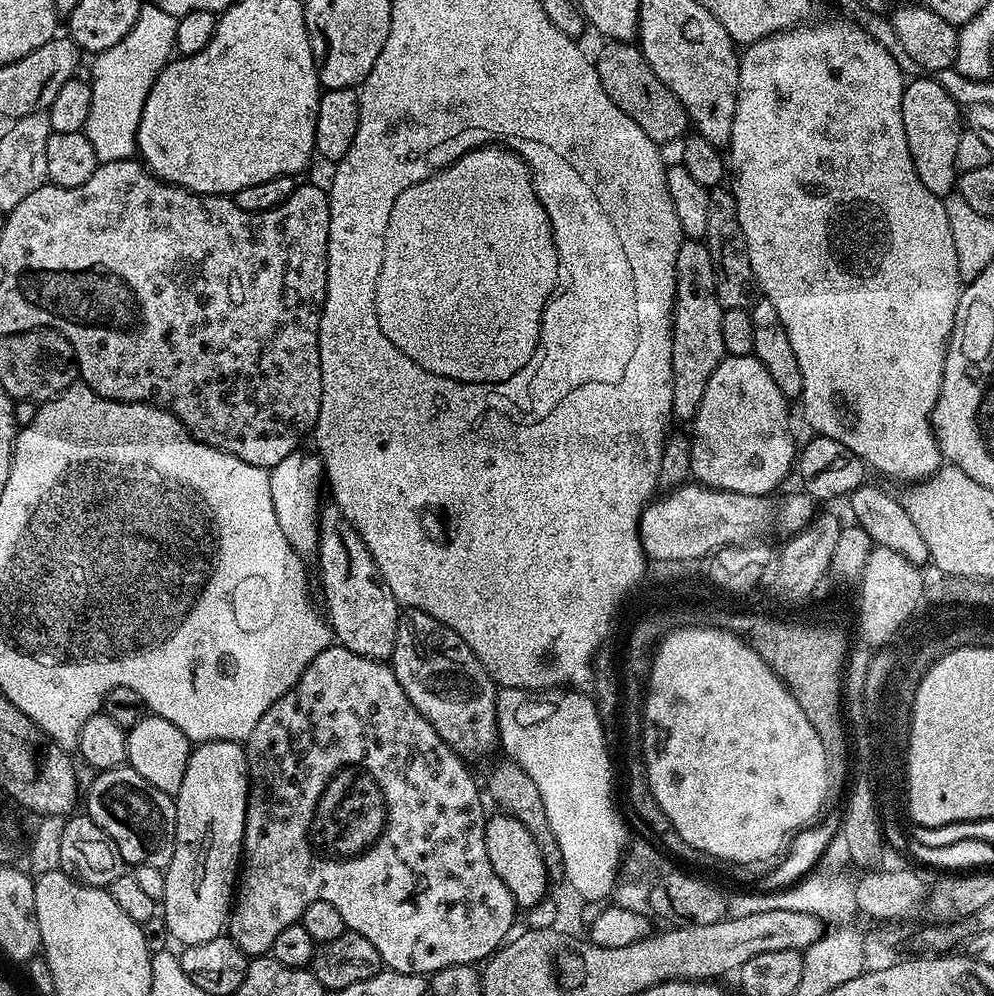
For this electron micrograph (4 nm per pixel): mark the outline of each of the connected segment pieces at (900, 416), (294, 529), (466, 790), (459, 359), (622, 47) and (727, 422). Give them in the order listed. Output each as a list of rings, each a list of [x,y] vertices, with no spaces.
[[[840,19],[844,20],[824,20],[821,24],[812,22],[786,32],[776,32],[743,49],[734,130],[732,141],[726,146],[730,157],[730,191],[736,197],[738,222],[742,222],[742,234],[746,238],[750,266],[754,266],[757,289],[763,299],[778,310],[778,318],[782,318],[782,326],[786,326],[786,338],[790,338],[794,358],[798,358],[802,370],[800,400],[804,404],[805,422],[813,428],[815,435],[842,443],[873,473],[881,472],[892,480],[919,482],[928,479],[942,466],[940,447],[932,432],[932,411],[942,390],[948,340],[952,336],[962,291],[958,254],[954,251],[954,234],[950,234],[950,218],[946,218],[943,199],[930,194],[930,190],[922,186],[922,178],[918,178],[918,170],[914,170],[910,158],[906,126],[902,126],[904,72],[895,58],[881,44],[874,42],[866,30],[853,24],[851,19]]]
[[[297,450],[286,454],[278,466],[270,469],[270,498],[274,498],[274,514],[278,517],[278,527],[286,534],[286,542],[301,554],[315,553],[320,546],[320,525],[322,523],[322,503],[320,488],[325,487],[324,463],[315,451]]]
[[[339,646],[322,650],[322,654],[318,654],[310,666],[306,666],[296,685],[282,698],[278,698],[278,702],[274,702],[274,706],[270,706],[262,718],[258,718],[258,726],[254,726],[247,738],[246,751],[250,787],[242,875],[226,925],[226,935],[244,951],[245,956],[255,958],[271,953],[274,938],[278,938],[286,926],[297,923],[310,902],[319,900],[330,902],[330,906],[336,907],[338,914],[342,914],[345,929],[362,934],[362,938],[374,942],[374,950],[378,950],[385,969],[402,974],[427,977],[446,966],[476,966],[487,961],[509,939],[518,909],[510,890],[506,890],[502,878],[494,874],[494,866],[490,866],[490,857],[486,855],[486,811],[481,785],[480,788],[476,785],[468,769],[471,767],[464,757],[446,746],[446,742],[438,738],[438,730],[434,730],[434,726],[430,726],[430,722],[426,722],[426,718],[414,710],[410,698],[406,698],[406,690],[398,686],[398,678],[387,663],[359,656]]]
[[[477,146],[467,152],[466,155],[459,156],[452,164],[448,165],[448,167],[442,168],[440,171],[434,173],[433,176],[427,176],[422,182],[418,182],[414,186],[402,190],[402,194],[398,194],[398,198],[394,198],[394,210],[390,210],[390,222],[386,226],[384,253],[382,254],[382,270],[378,274],[378,282],[376,283],[376,317],[378,318],[378,326],[382,330],[382,334],[386,334],[386,338],[390,338],[390,342],[394,342],[394,346],[398,346],[398,350],[402,350],[402,354],[406,354],[406,358],[418,362],[418,366],[421,366],[424,370],[432,374],[438,374],[439,377],[450,377],[452,380],[460,380],[467,384],[479,384],[481,386],[500,384],[504,381],[504,376],[508,376],[510,372],[514,372],[520,364],[530,362],[530,358],[536,355],[536,349],[540,342],[540,323],[544,317],[544,307],[548,305],[548,301],[551,300],[553,292],[556,291],[559,265],[560,259],[558,258],[556,243],[552,237],[550,218],[546,214],[546,210],[534,190],[534,186],[532,185],[532,172],[528,169],[528,163],[526,163],[521,156],[517,156],[511,148],[505,148],[503,146]]]
[[[608,42],[603,46],[605,48],[601,50],[600,57],[595,57],[594,63],[598,82],[602,82],[602,90],[610,94],[610,102],[614,102],[622,114],[634,118],[655,144],[667,146],[671,140],[683,141],[690,128],[686,110],[664,85],[662,78],[650,70],[650,62],[646,62],[639,47],[632,42]]]
[[[725,355],[718,370],[710,374],[710,382],[706,382],[702,406],[698,406],[696,419],[691,425],[691,475],[706,488],[767,497],[768,492],[774,491],[797,463],[798,443],[788,425],[788,408],[790,401],[784,397],[782,390],[778,390],[778,386],[774,386],[774,378],[770,378],[766,366],[762,366],[756,356]]]

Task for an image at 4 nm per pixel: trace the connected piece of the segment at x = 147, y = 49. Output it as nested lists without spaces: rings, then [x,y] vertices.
[[[155,2],[141,3],[138,18],[134,26],[130,26],[130,34],[122,38],[122,42],[110,46],[110,50],[95,53],[92,64],[92,97],[90,98],[90,118],[86,118],[84,136],[94,146],[94,154],[100,164],[130,160],[137,155],[136,135],[138,122],[142,122],[142,106],[146,106],[146,98],[158,78],[158,74],[173,59],[176,47],[176,21],[177,17],[166,14]]]

